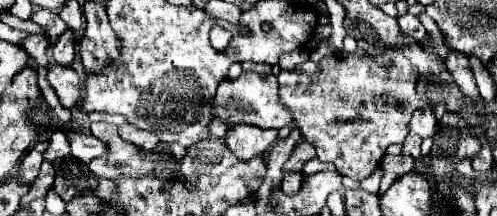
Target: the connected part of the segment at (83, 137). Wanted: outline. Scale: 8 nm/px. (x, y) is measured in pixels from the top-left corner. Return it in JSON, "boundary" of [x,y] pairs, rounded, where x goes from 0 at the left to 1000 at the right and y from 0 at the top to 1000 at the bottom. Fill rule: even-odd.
{"boundary":[[[127,602],[135,648],[139,648],[139,676],[143,676],[143,722],[163,741],[163,750],[183,750],[187,731],[199,731],[199,713],[211,704],[203,648],[195,648],[191,630],[183,620],[171,620],[171,611],[151,611],[151,602]]]}

